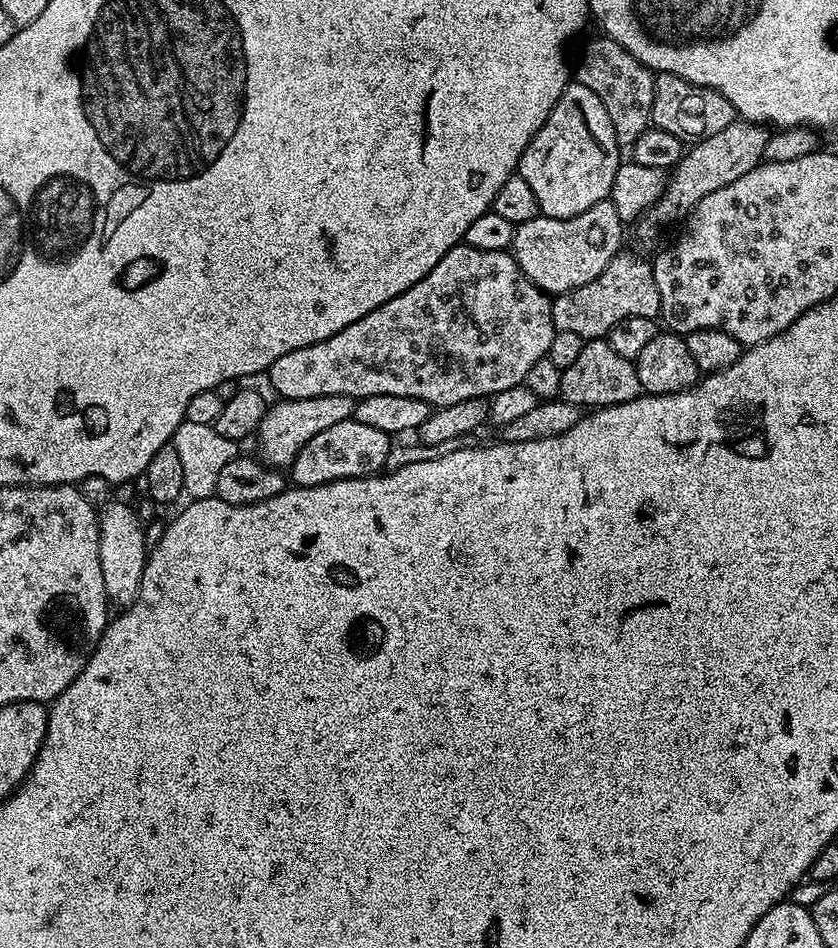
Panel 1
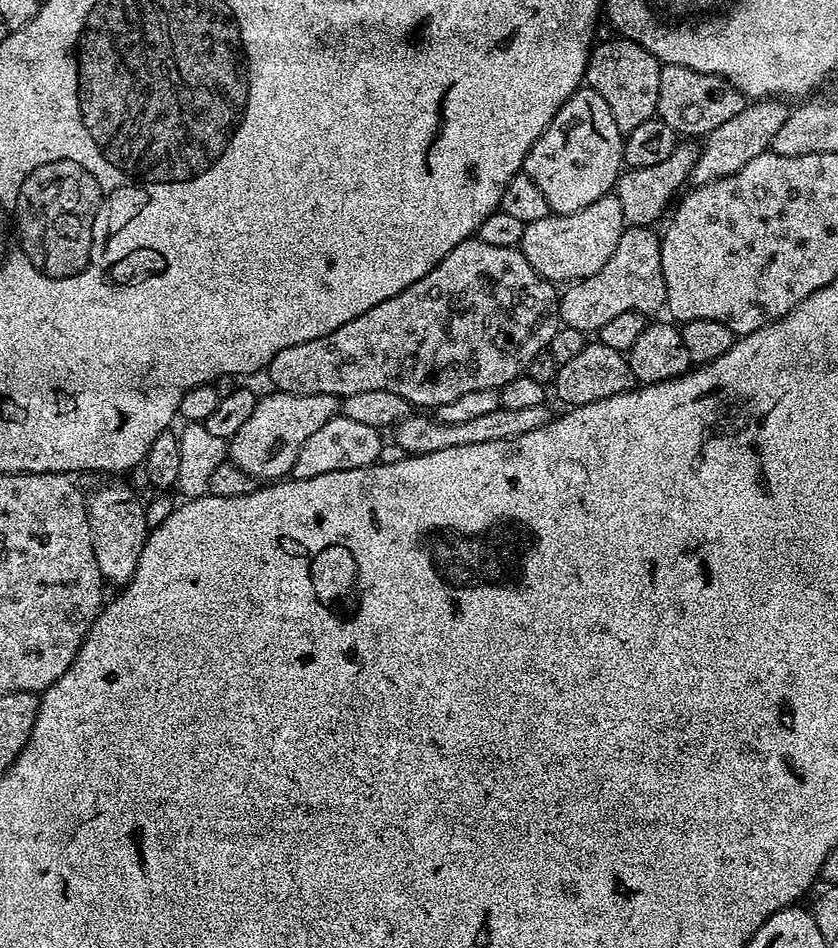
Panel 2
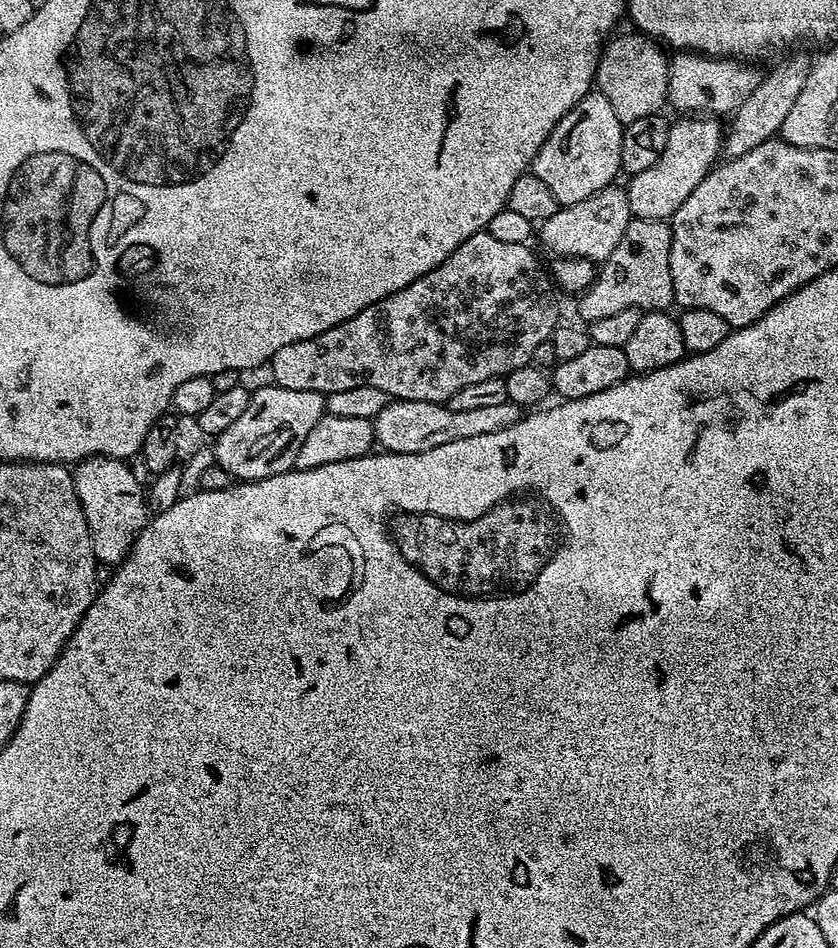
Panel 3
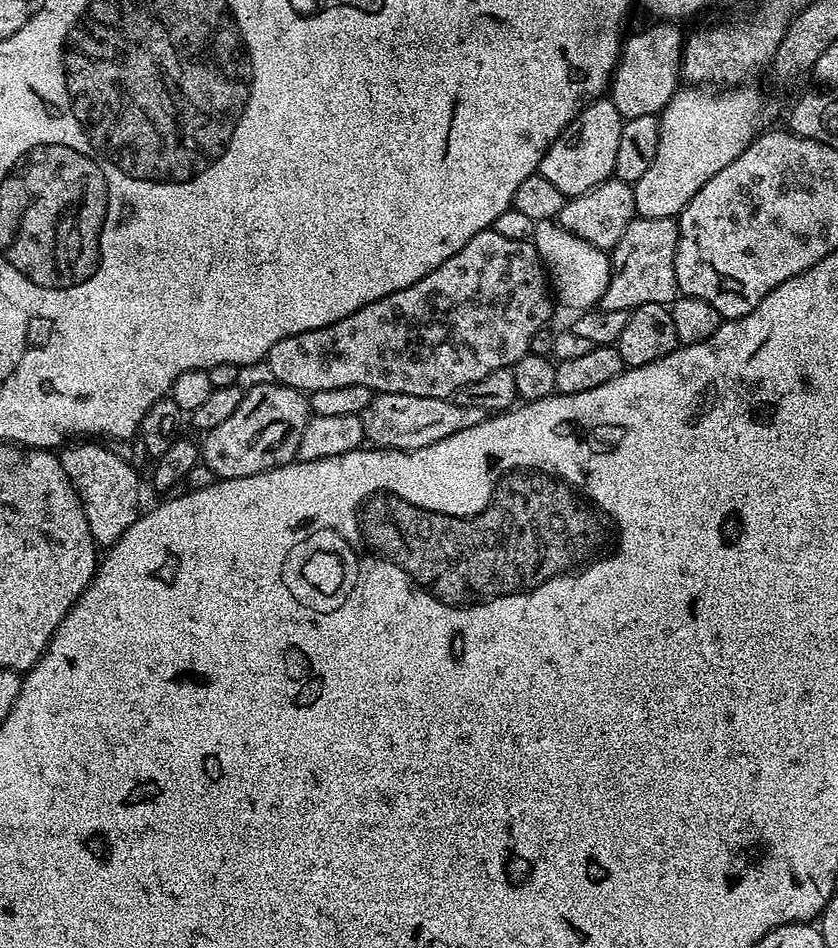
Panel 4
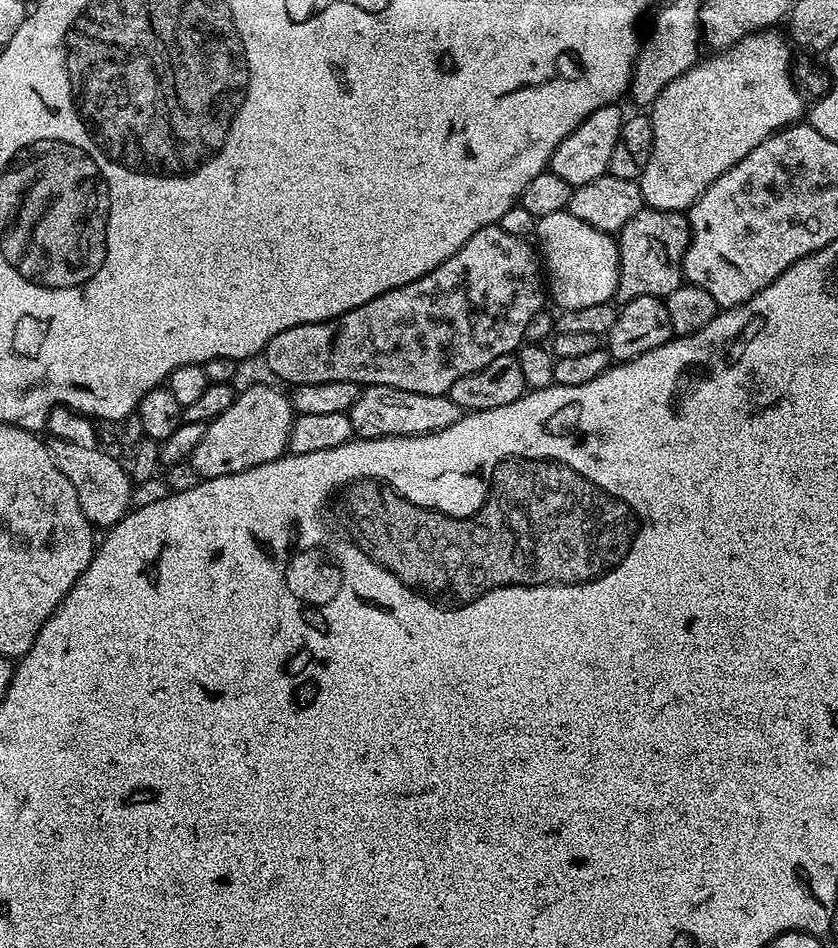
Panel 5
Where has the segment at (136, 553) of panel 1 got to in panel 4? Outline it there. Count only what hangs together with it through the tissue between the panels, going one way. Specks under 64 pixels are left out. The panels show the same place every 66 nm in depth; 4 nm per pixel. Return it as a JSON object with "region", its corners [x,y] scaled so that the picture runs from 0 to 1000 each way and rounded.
{"region":[[[86,466],[82,473],[73,472],[69,480],[79,504],[88,513],[100,533],[103,551],[116,575],[132,576],[162,550],[167,536],[167,506],[162,498],[138,477],[123,473],[119,466]]]}

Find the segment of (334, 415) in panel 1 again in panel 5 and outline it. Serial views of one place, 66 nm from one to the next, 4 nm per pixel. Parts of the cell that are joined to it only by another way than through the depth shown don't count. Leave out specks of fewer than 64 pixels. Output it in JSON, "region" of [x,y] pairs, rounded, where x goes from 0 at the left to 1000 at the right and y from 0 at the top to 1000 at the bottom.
{"region":[[[301,405],[296,410],[283,412],[282,422],[260,441],[248,444],[241,464],[233,470],[227,482],[229,495],[242,505],[254,506],[270,500],[284,500],[289,496],[298,496],[303,492],[313,492],[317,487],[327,487],[333,481],[344,477],[344,463],[351,442],[347,421],[339,418],[329,409],[320,405]]]}

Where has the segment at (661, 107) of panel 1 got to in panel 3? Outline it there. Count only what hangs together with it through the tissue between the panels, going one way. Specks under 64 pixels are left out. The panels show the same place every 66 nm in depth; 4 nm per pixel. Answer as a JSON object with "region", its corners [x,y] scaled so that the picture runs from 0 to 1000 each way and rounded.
{"region":[[[808,54],[797,64],[797,110],[807,113],[811,120],[839,120],[845,124],[864,124],[881,116],[890,103],[905,91],[908,77],[896,72],[896,66],[878,61],[840,59],[834,55]]]}

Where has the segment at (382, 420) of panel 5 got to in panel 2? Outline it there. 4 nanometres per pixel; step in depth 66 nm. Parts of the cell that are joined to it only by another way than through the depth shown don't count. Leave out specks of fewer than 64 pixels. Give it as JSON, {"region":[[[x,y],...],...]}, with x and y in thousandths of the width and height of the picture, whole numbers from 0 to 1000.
{"region":[[[653,425],[642,428],[626,428],[619,432],[598,429],[594,432],[585,432],[585,437],[575,437],[572,441],[563,441],[561,445],[542,445],[541,447],[527,445],[516,437],[493,437],[471,448],[473,468],[479,473],[479,478],[500,479],[518,475],[532,475],[537,470],[561,470],[570,466],[612,464],[623,458],[632,458],[632,454],[642,454],[648,447],[660,442],[661,435],[658,435],[654,429]]]}

